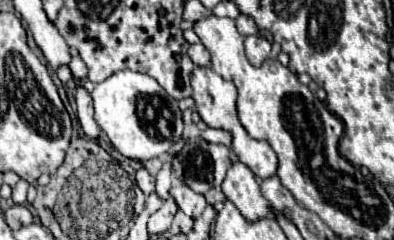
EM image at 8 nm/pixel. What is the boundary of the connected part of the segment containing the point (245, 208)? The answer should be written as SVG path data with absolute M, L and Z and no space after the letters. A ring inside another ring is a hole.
M241 162L229 168L227 178L223 182L223 194L237 206L237 210L247 222L257 222L263 218L277 220L273 206L263 198L259 190L255 174Z

